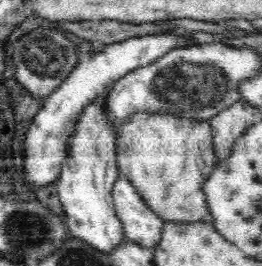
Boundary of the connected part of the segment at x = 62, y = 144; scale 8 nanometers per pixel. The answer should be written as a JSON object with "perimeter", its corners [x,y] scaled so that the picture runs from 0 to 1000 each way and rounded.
{"perimeter":[[[618,124],[618,132],[557,132],[557,139],[496,139],[481,154],[412,169],[393,192],[347,207],[344,222],[305,233],[271,267],[260,297],[229,320],[225,335],[191,368],[164,383],[164,398],[122,451],[92,523],[92,639],[103,695],[122,718],[153,718],[183,703],[233,658],[244,602],[256,590],[263,500],[279,492],[305,436],[309,410],[363,368],[397,331],[473,289],[489,271],[550,241],[611,222],[611,211],[656,184],[721,173],[737,135],[679,124]]]}

